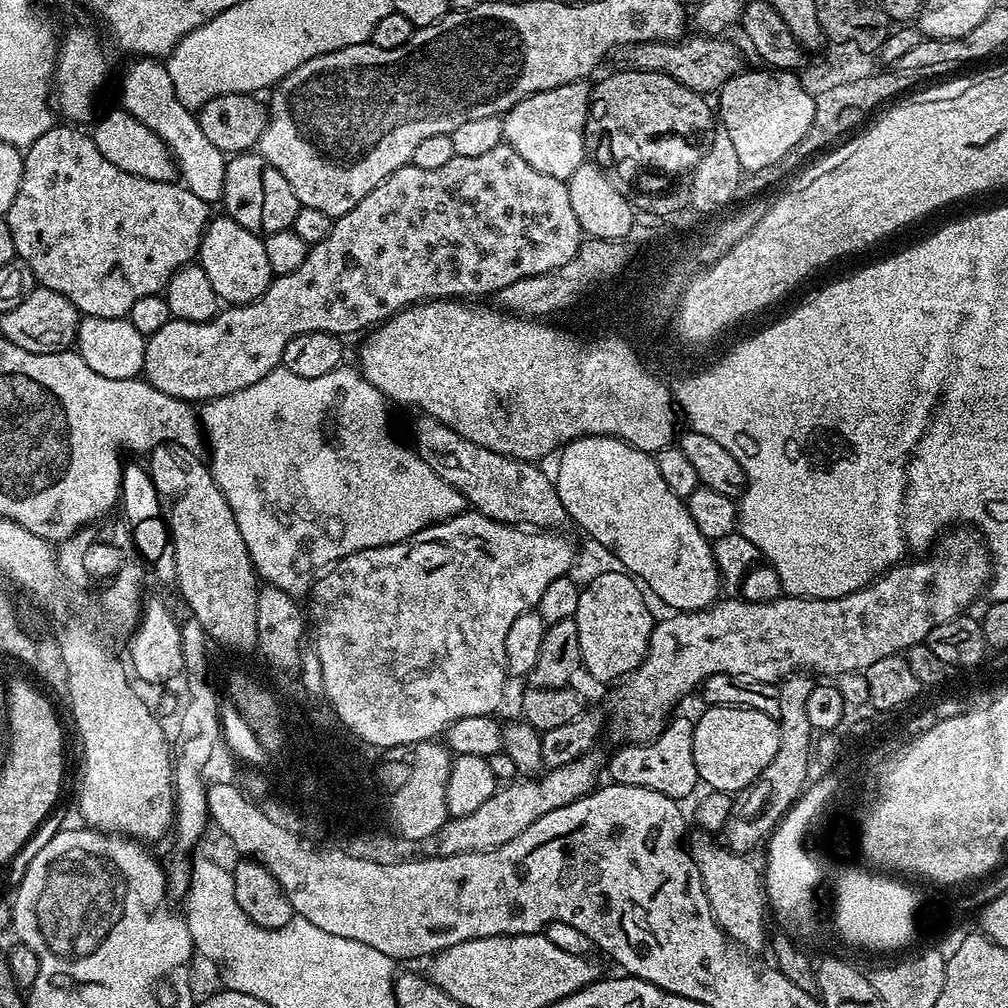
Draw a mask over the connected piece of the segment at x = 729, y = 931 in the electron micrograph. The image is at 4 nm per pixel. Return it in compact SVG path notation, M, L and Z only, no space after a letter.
M698 834L690 851L694 862L700 868L704 879L706 898L710 902L712 917L719 928L741 948L756 954L760 947L765 947L764 912L766 914L765 888L762 883L762 872L748 861L747 855L734 852L731 848L714 843L707 835Z

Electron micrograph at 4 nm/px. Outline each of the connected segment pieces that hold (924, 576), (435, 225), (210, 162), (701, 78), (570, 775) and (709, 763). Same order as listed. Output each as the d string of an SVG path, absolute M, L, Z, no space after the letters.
M956 526L945 531L934 545L935 552L933 560L912 558L901 562L864 588L842 598L807 600L805 596L787 594L766 602L720 598L715 604L697 612L668 614L661 624L659 621L653 627L644 661L615 685L616 697L612 704L618 711L628 712L628 732L632 735L629 737L636 742L653 740L673 715L672 707L683 696L690 695L692 691L695 693L711 675L745 676L775 685L795 672L825 672L828 675L825 677L835 678L847 672L863 672L882 658L907 653L916 644L925 643L934 626L942 626L942 622L950 622L954 617L967 613L971 609L968 607L983 592L985 595L994 576L994 561L988 550L988 541L971 526Z
M506 143L494 146L487 154L478 154L478 158L462 158L455 156L446 162L446 166L441 166L439 170L422 170L418 166L405 164L403 168L394 170L390 178L386 178L354 210L346 214L335 217L332 222L332 229L322 242L311 245L306 254L306 262L294 270L294 274L286 274L273 279L272 284L257 298L248 304L238 304L225 307L216 313L213 320L207 324L202 322L186 322L185 320L170 319L158 334L147 337L144 346L144 371L143 379L154 385L162 394L170 394L179 400L189 402L207 402L217 400L219 396L234 394L246 386L254 386L258 378L266 378L270 370L281 367L280 359L286 350L286 342L290 338L298 338L298 334L310 334L311 332L332 332L341 338L347 337L347 332L360 332L371 329L377 324L381 324L392 316L395 312L401 312L404 308L411 308L413 304L419 304L425 300L445 300L447 298L476 298L472 296L488 296L500 292L510 282L518 282L527 276L537 276L546 274L558 266L566 266L574 254L578 254L582 243L582 233L578 226L578 218L574 215L574 209L570 206L570 194L567 183L558 178L550 178L542 174L542 170L534 170L526 158L514 154L514 150Z
M136 58L124 72L120 80L119 107L128 112L142 126L154 130L160 141L172 153L179 179L198 198L202 198L209 206L215 205L224 194L224 175L226 174L226 156L206 139L206 134L196 121L196 112L188 108L174 94L174 82L170 82L170 74L163 63L152 58Z
M696 34L693 40L681 38L678 40L651 40L626 44L619 49L619 67L627 70L633 68L639 72L661 72L701 94L719 93L720 88L730 78L734 78L745 67L740 52L731 44L716 34Z
M584 754L568 764L547 769L539 778L517 778L497 787L496 793L486 798L486 802L482 802L478 810L465 816L453 816L441 826L438 833L439 855L489 852L510 842L510 838L518 838L518 834L522 834L522 830L526 830L530 822L538 822L542 814L550 814L550 810L558 810L593 791L598 784L596 771L599 768L601 771L601 761L599 764L592 754Z
M705 707L700 717L695 717L694 766L701 781L711 791L729 794L743 793L770 766L778 754L780 725L771 716L744 707Z

